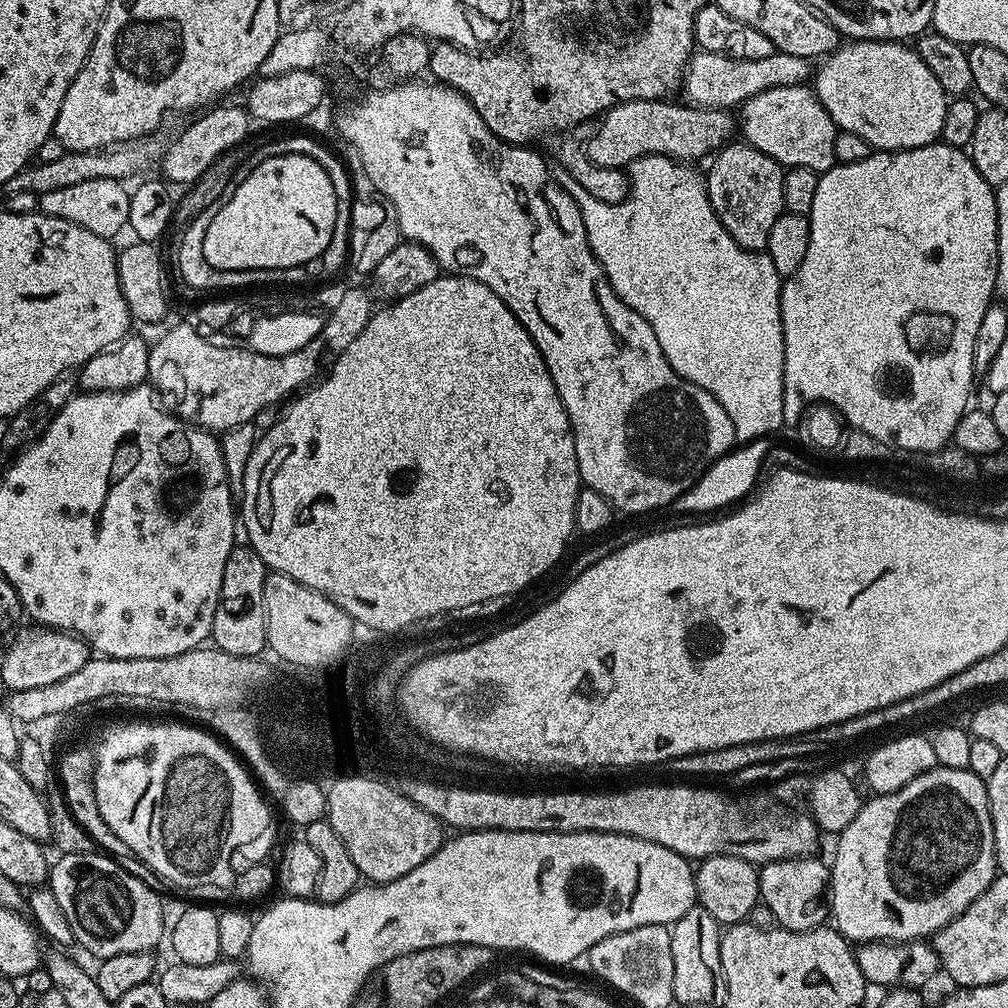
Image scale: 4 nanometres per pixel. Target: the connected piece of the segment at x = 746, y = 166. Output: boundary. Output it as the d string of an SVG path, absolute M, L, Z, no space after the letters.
M729 142L719 149L711 157L712 165L706 168L706 183L708 185L708 197L714 206L714 214L726 226L730 238L738 242L747 252L763 252L770 242L770 230L774 222L784 213L784 199L782 198L782 182L784 181L785 169L774 158L762 154L752 144L747 142Z

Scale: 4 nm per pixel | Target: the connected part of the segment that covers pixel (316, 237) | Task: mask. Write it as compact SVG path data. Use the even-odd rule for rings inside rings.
M279 154L262 162L218 211L202 244L220 268L289 268L319 260L338 231L338 202L326 171L306 154Z

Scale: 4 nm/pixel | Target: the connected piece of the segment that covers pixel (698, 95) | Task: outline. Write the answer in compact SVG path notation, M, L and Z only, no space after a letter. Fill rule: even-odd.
M697 51L688 61L686 83L682 92L689 96L685 97L697 108L732 110L735 109L735 104L736 107L743 106L750 98L754 98L754 94L762 94L771 88L807 85L813 72L814 68L809 60L785 52L777 51L770 54L770 58L739 60L721 52Z

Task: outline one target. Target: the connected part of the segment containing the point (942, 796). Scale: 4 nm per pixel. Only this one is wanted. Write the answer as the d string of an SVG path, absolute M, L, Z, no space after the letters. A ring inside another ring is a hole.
M939 766L931 768L926 774L906 782L902 790L873 795L872 800L865 799L861 803L858 814L850 826L838 833L840 840L836 844L836 857L830 860L830 920L837 932L853 945L870 944L873 942L903 942L906 940L924 940L941 932L944 927L958 914L962 914L982 893L990 887L998 875L996 866L996 847L994 846L994 830L988 805L988 785L981 777L968 769L950 770Z

